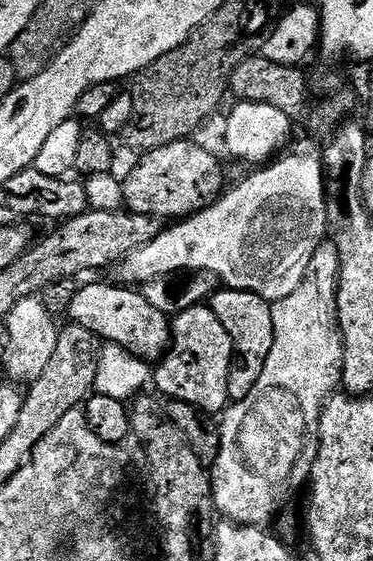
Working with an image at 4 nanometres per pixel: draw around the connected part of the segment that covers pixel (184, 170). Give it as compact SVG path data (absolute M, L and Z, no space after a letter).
M193 139L173 141L158 149L150 149L126 177L124 208L130 213L162 219L184 219L209 208L223 192L225 177L213 153L208 153Z

